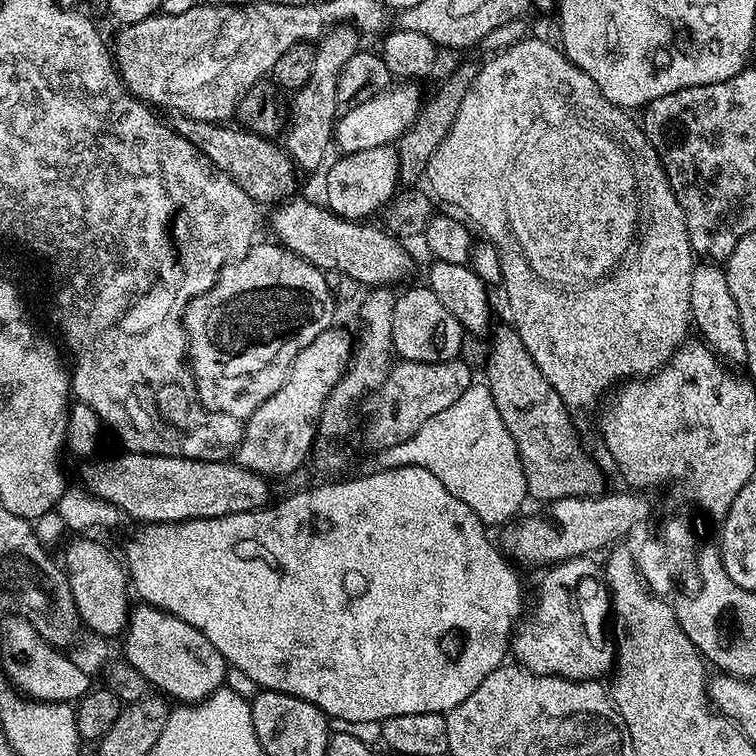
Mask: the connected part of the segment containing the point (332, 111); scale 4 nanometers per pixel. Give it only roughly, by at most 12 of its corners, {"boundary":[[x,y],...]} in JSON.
{"boundary":[[349,23],[315,45],[291,93],[282,147],[301,173],[323,165],[338,119],[338,78],[361,51]]}

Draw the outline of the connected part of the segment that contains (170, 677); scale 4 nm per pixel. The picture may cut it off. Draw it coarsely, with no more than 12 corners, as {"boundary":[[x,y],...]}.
{"boundary":[[140,602],[123,659],[173,701],[199,704],[230,665],[174,614]]}

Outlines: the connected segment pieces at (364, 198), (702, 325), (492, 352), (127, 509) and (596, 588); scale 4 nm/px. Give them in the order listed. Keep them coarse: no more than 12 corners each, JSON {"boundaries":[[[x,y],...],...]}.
{"boundaries":[[[392,144],[327,165],[326,206],[367,221],[398,191]],[[724,268],[690,278],[691,323],[729,365],[748,359],[738,302]],[[515,328],[494,332],[486,383],[529,497],[601,495],[573,413]],[[127,450],[83,483],[136,522],[258,512],[269,481],[227,459]],[[587,556],[547,569],[510,652],[529,672],[604,678],[608,581]]]}

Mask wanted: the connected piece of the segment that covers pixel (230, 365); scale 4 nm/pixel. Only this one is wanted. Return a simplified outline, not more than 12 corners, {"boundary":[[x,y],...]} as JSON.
{"boundary":[[256,242],[188,301],[201,404],[247,420],[333,327],[329,277]]}

